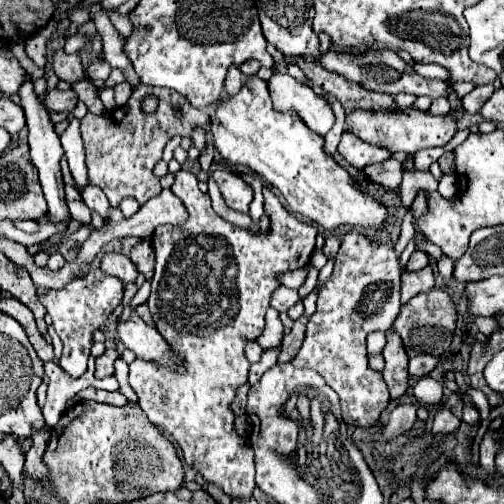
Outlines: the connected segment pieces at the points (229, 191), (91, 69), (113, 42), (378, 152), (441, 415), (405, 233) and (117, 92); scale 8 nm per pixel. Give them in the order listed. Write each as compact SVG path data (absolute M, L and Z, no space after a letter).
M214 170L212 178L216 180L222 198L232 210L248 212L248 206L252 202L252 188L234 172L230 170Z
M92 60L88 66L88 78L92 82L104 82L110 76L110 66L100 60Z
M98 14L98 18L94 18L94 24L96 24L96 30L100 32L102 36L102 42L104 42L104 56L106 56L106 62L112 66L112 68L120 68L124 70L126 74L126 80L136 86L140 82L140 78L134 74L132 70L132 64L130 60L126 58L124 50L122 50L122 38L120 34L116 32L116 28L112 26L112 22L108 20L106 14Z
M342 136L338 152L356 168L364 168L368 164L376 164L382 162L386 158L390 158L390 152L386 148L380 146L372 146L356 136Z
M440 408L434 414L434 420L432 420L432 432L434 434L450 434L458 426L460 426L460 420L448 408Z
M409 209L401 224L401 235L394 247L398 257L402 254L410 239L414 236L415 230L412 226L412 211Z
M122 82L122 84L114 87L115 102L119 107L124 106L128 102L130 94L132 94L132 86L128 82Z

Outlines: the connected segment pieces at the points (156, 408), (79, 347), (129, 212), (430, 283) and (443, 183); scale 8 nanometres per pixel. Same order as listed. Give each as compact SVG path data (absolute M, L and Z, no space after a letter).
M178 170L174 174L172 192L184 202L190 218L184 226L158 226L152 236L156 270L148 308L158 332L186 360L186 364L178 372L170 372L168 368L158 368L154 364L146 364L144 360L136 360L130 364L128 380L148 420L178 442L184 452L184 462L198 470L208 484L220 486L230 498L248 500L252 498L256 486L254 452L250 442L238 436L234 428L234 412L230 408L236 388L248 380L250 362L244 356L244 340L256 340L264 332L264 314L270 306L270 294L278 288L278 282L274 282L276 274L310 264L318 230L292 216L268 188L264 188L264 210L268 210L270 218L268 232L250 232L222 220L212 210L210 196L200 192L196 176L188 170Z
M98 268L98 270L88 270L80 278L74 278L68 286L60 290L48 290L44 296L38 296L40 304L46 308L46 312L52 318L52 326L56 334L64 342L64 352L58 364L74 378L86 372L86 360L90 356L90 346L92 346L92 332L100 328L106 322L106 318L112 314L112 310L122 302L122 294L124 294L122 282L114 276L104 274Z
M127 197L121 201L119 207L124 217L129 218L139 210L140 205L134 198Z
M426 266L418 272L404 272L402 274L402 304L406 304L410 298L414 298L420 292L428 292L434 288L434 274L432 268Z
M450 174L450 176L444 176L438 184L438 192L442 194L442 198L452 198L456 196L458 192L458 182L456 182L456 176Z

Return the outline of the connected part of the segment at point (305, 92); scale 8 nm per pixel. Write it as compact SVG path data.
M268 44L268 54L274 58L272 76L266 82L272 92L274 108L284 112L296 112L312 132L324 136L336 122L332 104L288 74L284 56L274 44Z

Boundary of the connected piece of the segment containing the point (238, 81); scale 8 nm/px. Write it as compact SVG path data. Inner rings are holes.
M232 66L226 74L226 84L224 84L224 96L234 96L236 90L240 90L246 84L248 76L240 72L238 66Z

